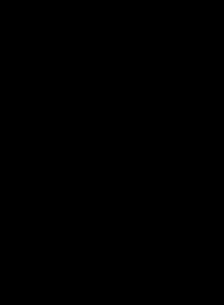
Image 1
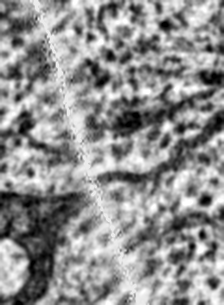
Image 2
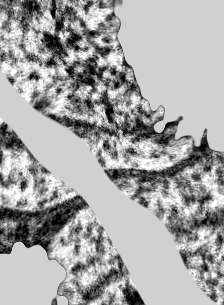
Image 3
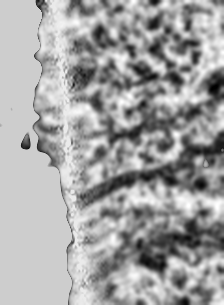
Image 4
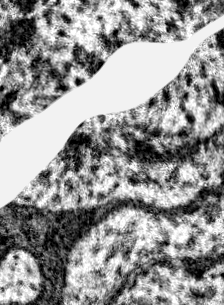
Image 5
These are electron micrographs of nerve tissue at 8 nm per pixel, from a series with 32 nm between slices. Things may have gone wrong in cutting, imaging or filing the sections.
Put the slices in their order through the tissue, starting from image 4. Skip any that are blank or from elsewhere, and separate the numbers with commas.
4, 3, 2, 5

